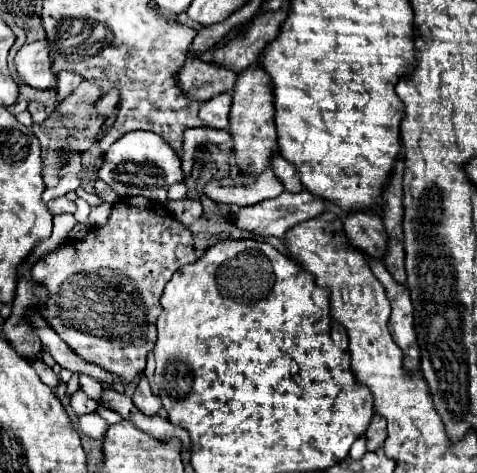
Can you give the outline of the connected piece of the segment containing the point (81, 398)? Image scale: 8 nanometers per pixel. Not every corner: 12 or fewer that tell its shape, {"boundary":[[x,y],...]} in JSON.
{"boundary":[[82,390],[74,392],[70,406],[76,416],[94,412],[98,402]]}

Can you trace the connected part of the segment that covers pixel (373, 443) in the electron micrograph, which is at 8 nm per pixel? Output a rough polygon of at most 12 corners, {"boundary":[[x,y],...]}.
{"boundary":[[374,414],[366,438],[368,450],[382,448],[386,440],[386,418]]}

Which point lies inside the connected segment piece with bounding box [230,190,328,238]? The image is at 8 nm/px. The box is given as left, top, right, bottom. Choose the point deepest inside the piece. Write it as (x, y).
(273, 217)

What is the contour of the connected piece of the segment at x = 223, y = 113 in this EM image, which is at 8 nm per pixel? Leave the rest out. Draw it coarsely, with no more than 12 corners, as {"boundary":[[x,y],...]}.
{"boundary":[[218,94],[200,104],[200,120],[228,128],[232,96]]}

